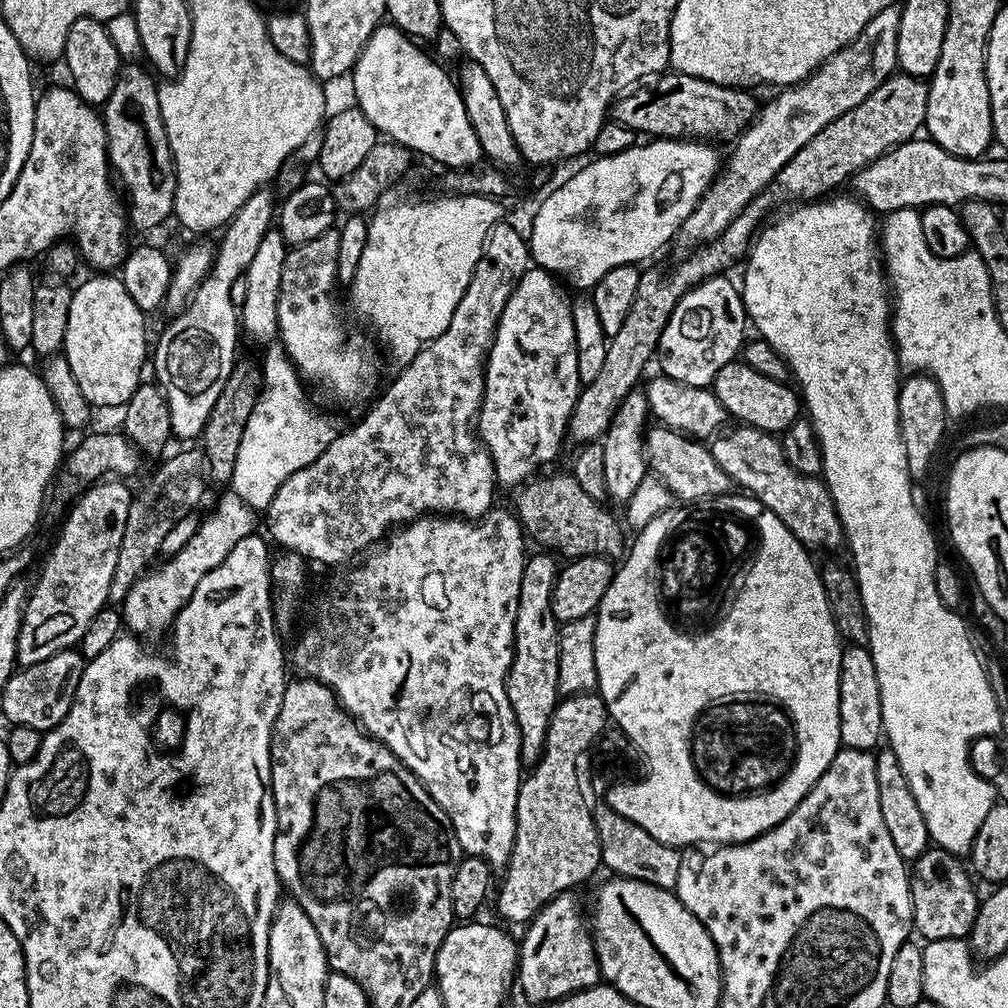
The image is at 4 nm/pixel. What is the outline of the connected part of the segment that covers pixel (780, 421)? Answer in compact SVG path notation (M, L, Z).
M743 362L722 366L722 370L718 370L718 374L712 379L710 388L731 419L733 416L741 425L763 432L783 434L789 431L802 412L801 397L788 384L766 378L766 374L758 374L758 370Z

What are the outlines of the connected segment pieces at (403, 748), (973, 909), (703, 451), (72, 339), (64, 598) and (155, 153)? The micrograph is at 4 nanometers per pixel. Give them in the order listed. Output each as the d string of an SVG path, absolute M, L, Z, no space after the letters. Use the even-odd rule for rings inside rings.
M489 511L488 515L479 517L475 522L468 518L441 518L432 514L427 518L413 520L393 531L375 551L365 555L355 566L345 567L341 576L334 577L317 594L316 601L312 604L312 613L304 624L304 633L297 638L292 652L290 648L290 664L291 667L292 664L296 667L297 677L325 684L340 701L340 707L372 739L385 744L423 782L424 789L432 795L434 802L438 802L438 806L446 810L454 834L467 855L480 856L491 864L493 869L500 870L507 865L514 846L516 803L522 779L520 731L508 697L508 671L512 665L518 594L522 586L522 570L526 559L526 533L511 511L496 511Z
M929 846L917 860L911 861L908 885L912 891L912 923L915 935L920 935L921 941L963 940L974 926L981 897L976 896L973 877L965 865L965 869L960 865L960 860L955 852Z
M663 426L651 427L645 435L645 453L649 469L661 480L671 495L694 502L727 495L732 483L726 473L717 466L711 451L695 439Z
M96 274L79 289L73 291L70 302L70 322L66 322L66 338L62 354L70 362L70 370L74 370L74 378L78 378L78 386L82 386L82 394L86 394L88 403L100 408L116 408L127 404L136 387L142 382L140 371L146 368L146 352L144 356L144 320L145 313L130 298L123 279L112 274Z
M105 478L87 485L79 493L80 501L69 510L68 518L60 530L60 537L45 558L36 585L33 583L28 593L28 604L24 607L24 617L18 634L17 665L37 664L79 645L94 614L98 614L109 603L110 582L114 575L114 566L117 565L119 548L126 531L126 518L134 495L133 489L128 489L124 484L127 483L120 478Z
M128 63L121 67L118 78L114 82L114 90L102 105L102 119L104 133L108 135L108 163L119 187L126 193L131 223L135 227L137 224L140 228L156 228L167 216L173 215L176 207L176 165L172 163L172 151L162 122L162 110L158 102L160 89L157 81L152 81L153 73L147 67L144 68Z

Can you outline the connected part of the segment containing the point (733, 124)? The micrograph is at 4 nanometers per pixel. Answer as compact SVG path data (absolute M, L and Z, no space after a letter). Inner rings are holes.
M672 70L667 74L657 75L647 86L637 87L635 90L621 95L615 101L610 116L613 121L635 134L645 132L648 135L645 137L648 138L708 138L704 136L717 136L720 140L729 139L728 141L731 141L739 136L741 131L747 128L757 115L758 103L756 104L755 98L748 92L751 91L741 90L736 86L711 84L708 80L694 78Z

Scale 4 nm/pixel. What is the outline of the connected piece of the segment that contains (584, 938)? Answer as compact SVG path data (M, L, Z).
M559 892L523 929L524 941L521 939L518 944L518 988L520 984L521 994L532 1004L550 1006L555 1000L601 983L590 924L585 913L580 913L579 898L572 895L576 894Z

